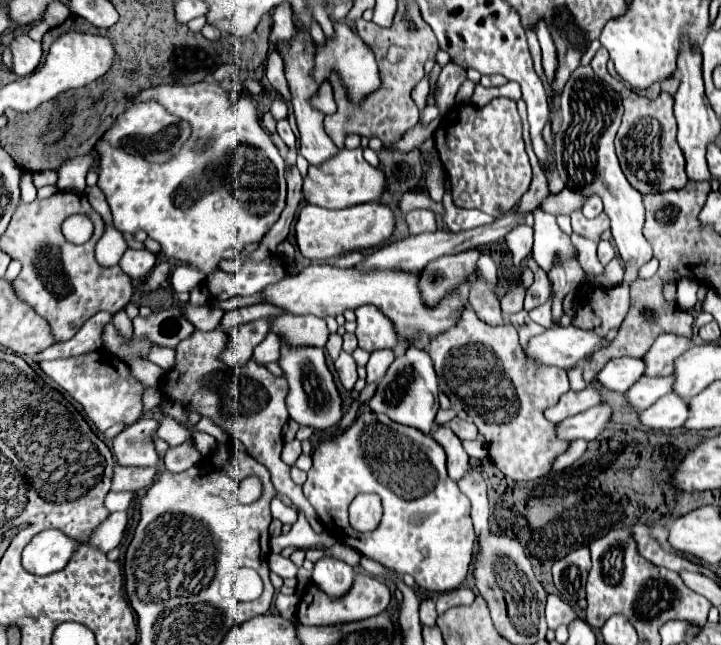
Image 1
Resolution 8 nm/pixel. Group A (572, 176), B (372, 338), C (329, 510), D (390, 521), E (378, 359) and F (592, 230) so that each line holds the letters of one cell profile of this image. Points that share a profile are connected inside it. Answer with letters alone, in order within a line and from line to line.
A
B
C D
E
F

